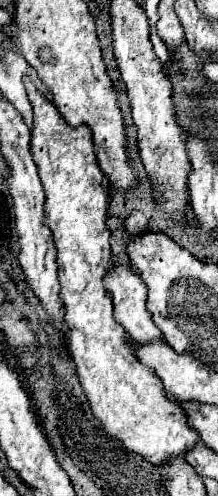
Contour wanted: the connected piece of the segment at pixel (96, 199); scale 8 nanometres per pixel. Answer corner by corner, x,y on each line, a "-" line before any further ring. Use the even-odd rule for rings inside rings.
26,79
28,97
34,109
34,125
32,125
32,157
38,165
38,173
42,179
42,187
46,193
46,225
52,229
54,243
58,249
58,281
60,281
60,299
64,301
64,321
70,331
70,351
76,363
76,371
80,377
80,383
84,387
86,397
90,399
92,413
100,423
106,427
106,433
110,437
116,437
122,441
128,449
144,457
152,465
162,465
168,459
184,457
188,449
194,449
198,445
200,435
196,429
188,425
186,413
182,405
174,399
170,399
164,393
162,381
154,375
154,371
144,365
134,355
134,341
126,339
126,331
120,323
114,321
112,315
112,299
108,291
104,289
104,275
114,267
114,257
110,249
110,229
106,225
106,191
102,187
104,173
98,165
92,133
88,127
70,127
64,117
58,113
56,105
52,105
36,87

